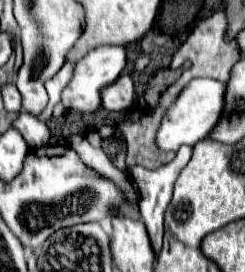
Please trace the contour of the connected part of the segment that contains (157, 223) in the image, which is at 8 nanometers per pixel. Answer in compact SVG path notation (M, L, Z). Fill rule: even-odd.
M189 145L181 147L177 151L177 157L173 159L173 163L161 165L155 171L147 171L143 167L133 167L129 171L131 179L133 179L133 187L137 191L139 185L139 207L141 207L141 219L147 227L149 239L151 239L151 247L155 251L155 255L159 255L161 251L161 239L163 239L163 213L167 203L171 201L171 193L173 193L173 183L179 177L181 169L189 163L191 159L191 149Z

